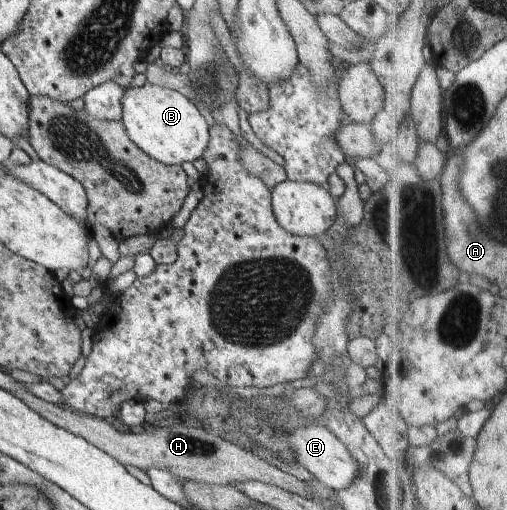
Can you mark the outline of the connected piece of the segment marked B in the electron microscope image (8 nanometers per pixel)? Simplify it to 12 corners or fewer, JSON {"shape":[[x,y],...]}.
{"shape":[[125,88],[129,139],[170,166],[202,157],[209,125],[178,90]]}

